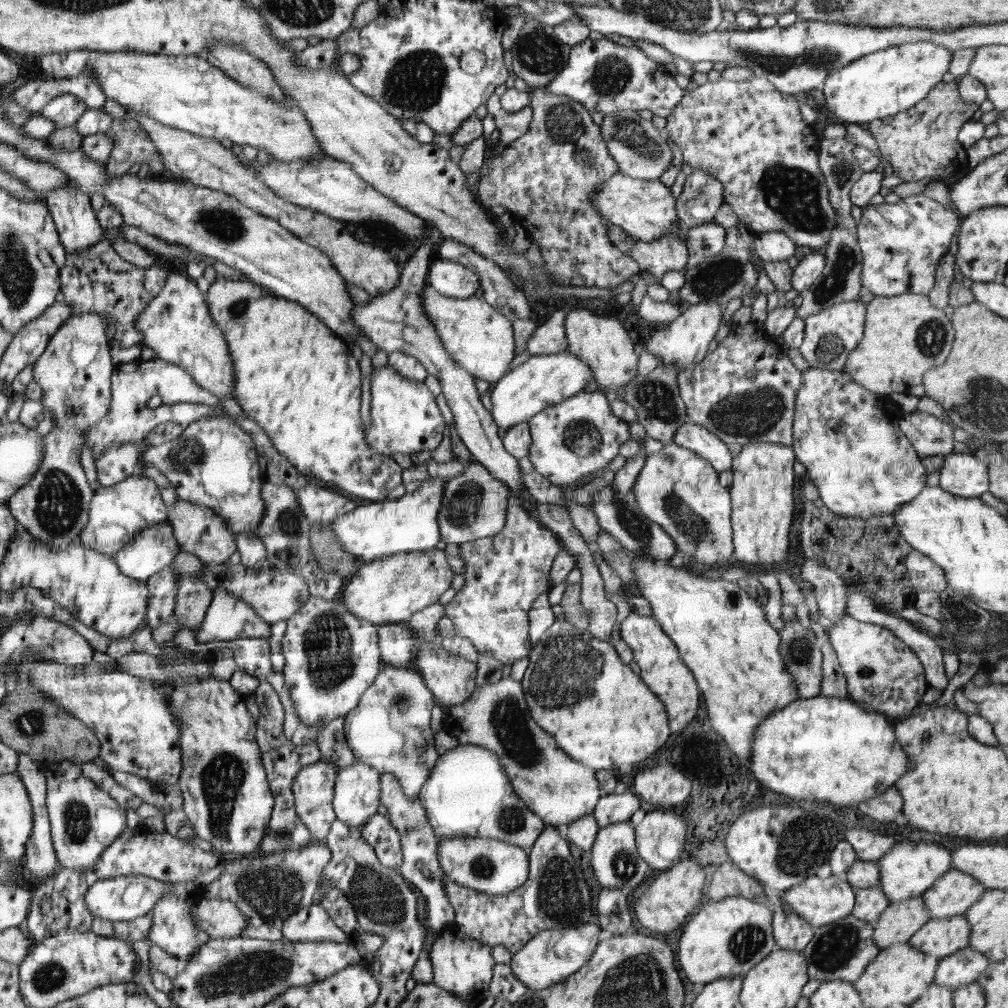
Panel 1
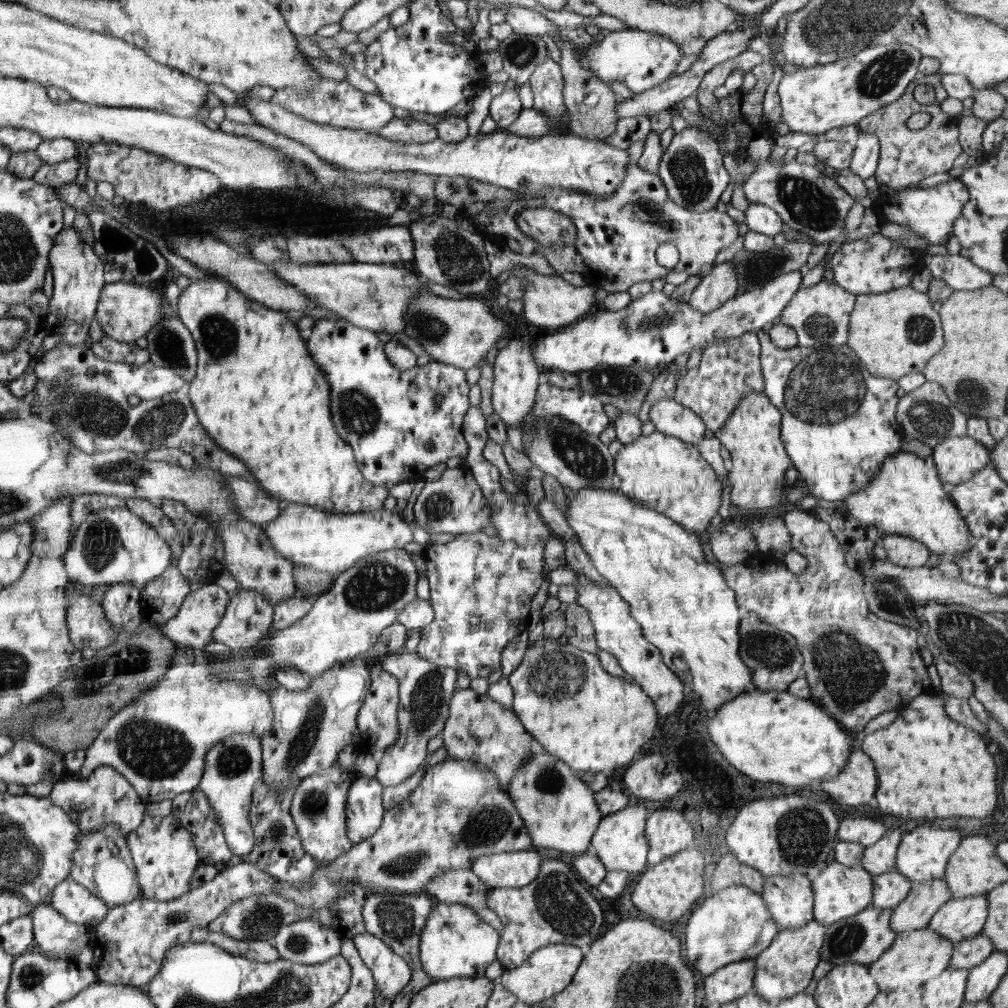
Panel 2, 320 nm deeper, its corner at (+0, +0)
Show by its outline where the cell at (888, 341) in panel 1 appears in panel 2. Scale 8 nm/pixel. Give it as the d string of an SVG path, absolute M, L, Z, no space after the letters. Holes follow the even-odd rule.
M906 286L906 288L890 290L884 294L858 295L854 310L849 318L847 345L856 353L870 375L897 382L903 376L923 373L926 362L942 348L943 336L940 316L934 310L927 294Z

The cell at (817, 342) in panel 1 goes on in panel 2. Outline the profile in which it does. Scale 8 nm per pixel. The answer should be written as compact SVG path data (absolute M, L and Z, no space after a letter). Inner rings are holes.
M826 279L808 288L799 288L786 309L781 313L780 320L795 329L798 346L814 347L840 346L847 344L849 318L854 310L857 296L844 290L834 281Z

